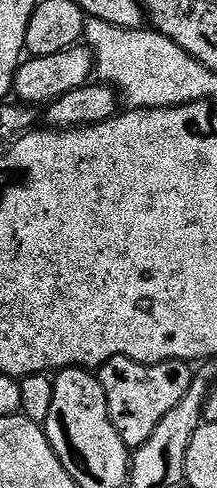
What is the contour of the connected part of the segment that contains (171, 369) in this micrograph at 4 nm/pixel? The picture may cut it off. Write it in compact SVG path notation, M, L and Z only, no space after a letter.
M114 357L99 366L97 376L105 391L109 419L113 427L117 427L117 435L121 435L128 450L134 451L141 447L141 443L145 443L145 439L149 439L149 435L153 435L153 431L157 431L157 423L161 423L161 419L165 419L165 415L169 415L169 411L173 411L173 407L177 407L181 399L185 399L185 391L189 391L191 386L193 369L185 361L162 361L156 365L142 365L128 357Z

